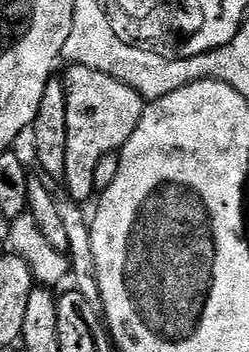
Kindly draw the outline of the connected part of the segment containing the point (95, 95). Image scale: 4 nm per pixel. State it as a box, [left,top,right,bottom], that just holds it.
[61,65,145,202]

